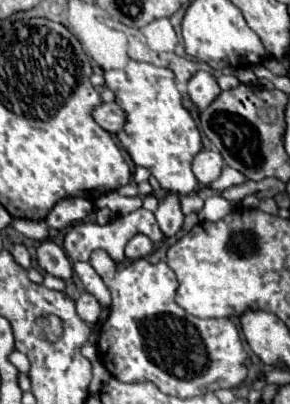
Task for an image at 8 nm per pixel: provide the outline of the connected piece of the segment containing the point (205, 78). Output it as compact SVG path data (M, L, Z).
M199 70L189 80L189 96L199 106L199 110L205 110L219 96L219 92L221 92L221 88L211 72Z

